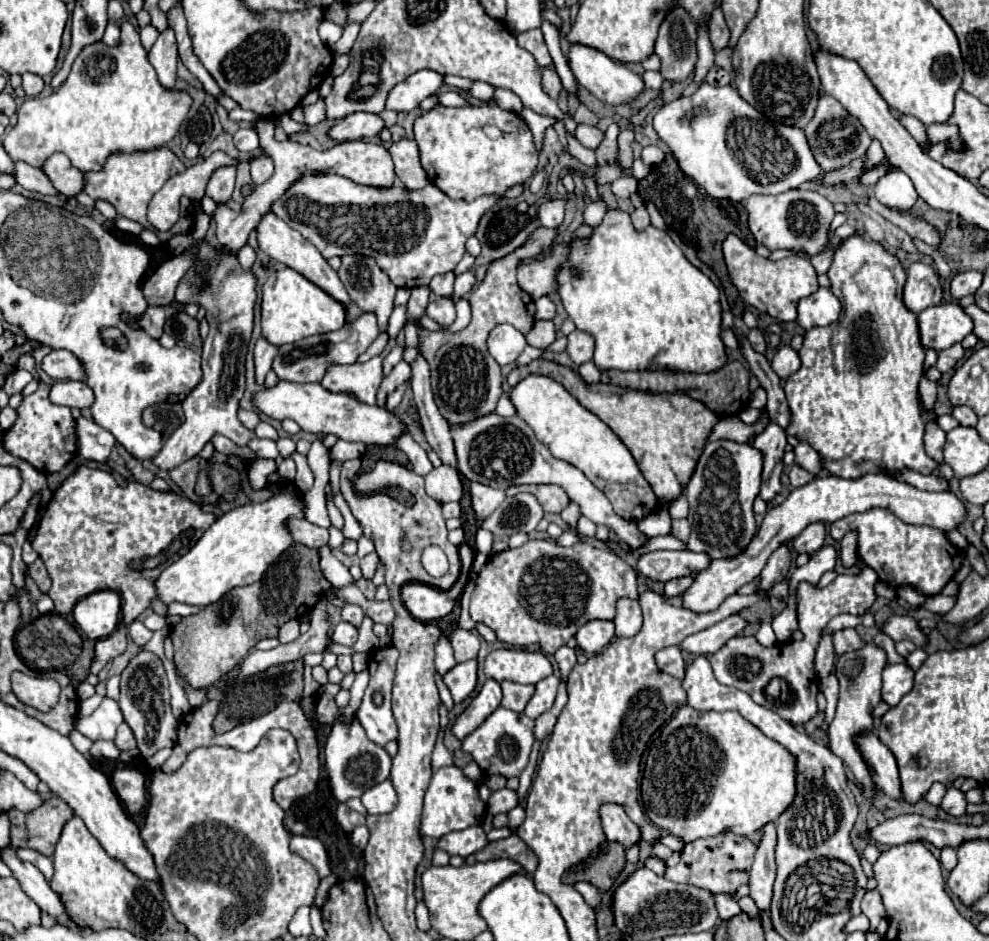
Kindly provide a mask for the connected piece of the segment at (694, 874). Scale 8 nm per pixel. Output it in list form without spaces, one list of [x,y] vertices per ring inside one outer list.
[[[725,832],[713,838],[701,838],[699,844],[685,844],[683,858],[677,866],[665,870],[665,878],[679,884],[693,884],[707,888],[715,894],[735,894],[739,886],[749,884],[749,870],[753,864],[757,844],[753,844],[745,836],[737,836],[733,832]]]

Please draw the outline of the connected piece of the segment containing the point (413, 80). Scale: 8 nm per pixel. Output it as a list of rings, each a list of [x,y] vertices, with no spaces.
[[[419,70],[405,78],[403,82],[395,84],[385,100],[385,108],[393,112],[411,112],[431,94],[437,94],[439,86],[443,84],[443,76],[431,70]]]

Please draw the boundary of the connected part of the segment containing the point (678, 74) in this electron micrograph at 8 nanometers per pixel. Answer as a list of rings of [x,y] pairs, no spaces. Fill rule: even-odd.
[[[675,8],[661,24],[655,54],[661,58],[661,76],[669,82],[683,82],[697,64],[697,28],[685,10]]]

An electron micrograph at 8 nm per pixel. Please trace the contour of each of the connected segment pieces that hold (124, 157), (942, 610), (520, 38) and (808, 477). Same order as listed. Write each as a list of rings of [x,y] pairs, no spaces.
[[[157,148],[141,154],[113,154],[107,158],[107,164],[101,172],[87,172],[85,178],[89,178],[89,186],[85,186],[85,192],[95,200],[105,200],[115,206],[117,214],[129,220],[139,222],[143,228],[151,228],[147,222],[147,206],[149,200],[157,190],[163,188],[163,184],[181,174],[185,170],[183,162],[169,150],[169,148]]]
[[[943,594],[929,596],[923,602],[923,608],[933,614],[947,614],[953,606],[955,606],[955,596],[943,596]]]
[[[535,28],[535,30],[527,30],[527,32],[521,32],[521,34],[515,36],[515,40],[517,40],[517,44],[519,44],[521,48],[525,48],[527,52],[533,54],[533,58],[537,60],[539,66],[553,66],[553,60],[551,60],[549,52],[547,52],[547,46],[545,46],[545,40],[543,40],[543,34],[541,34],[539,28]]]
[[[793,464],[793,466],[791,466],[791,472],[789,472],[789,480],[791,480],[791,484],[793,484],[793,486],[803,486],[803,484],[811,482],[813,478],[815,478],[815,476],[813,476],[811,472],[803,470],[801,466],[797,466],[797,464]]]

